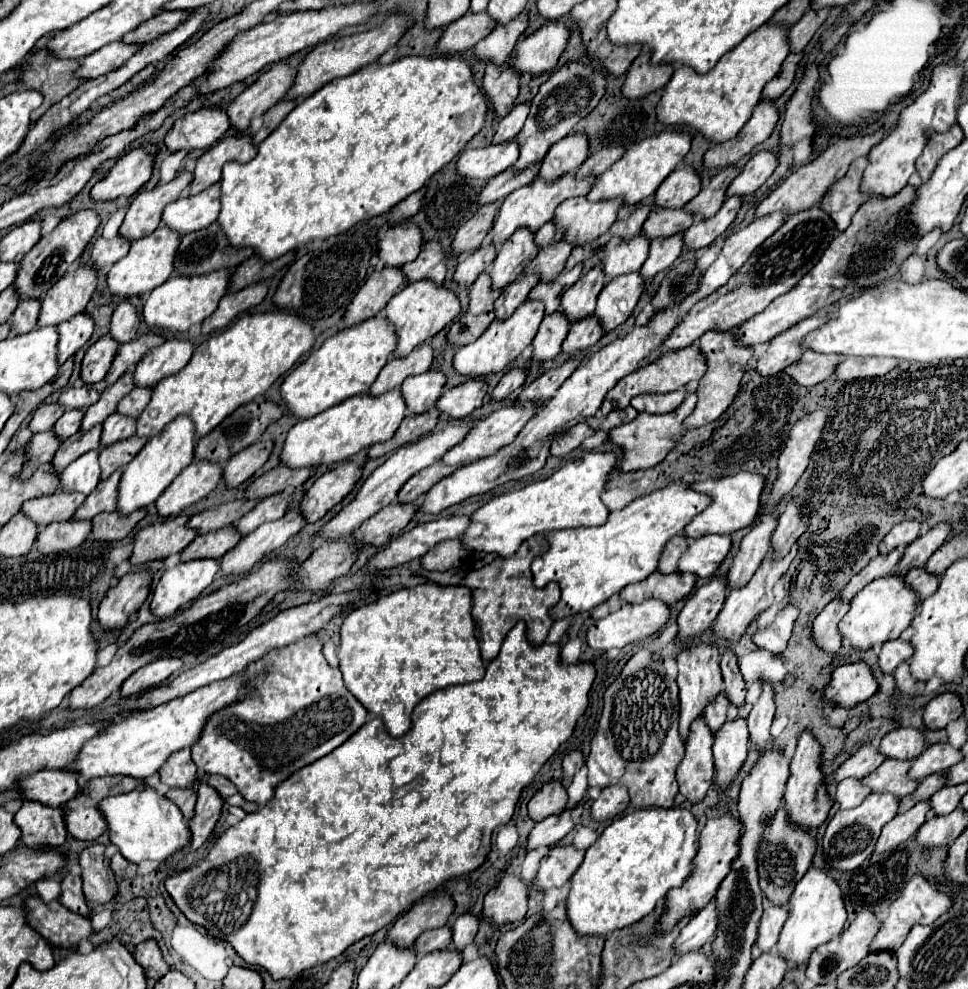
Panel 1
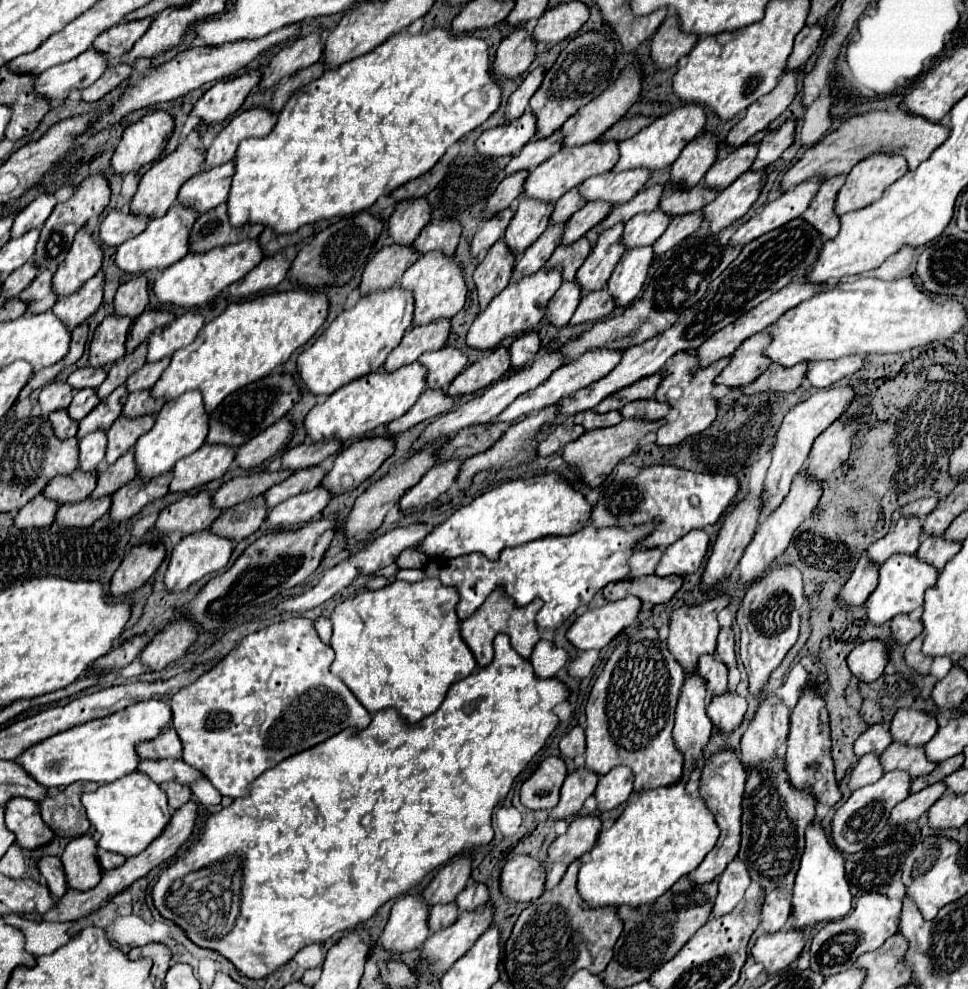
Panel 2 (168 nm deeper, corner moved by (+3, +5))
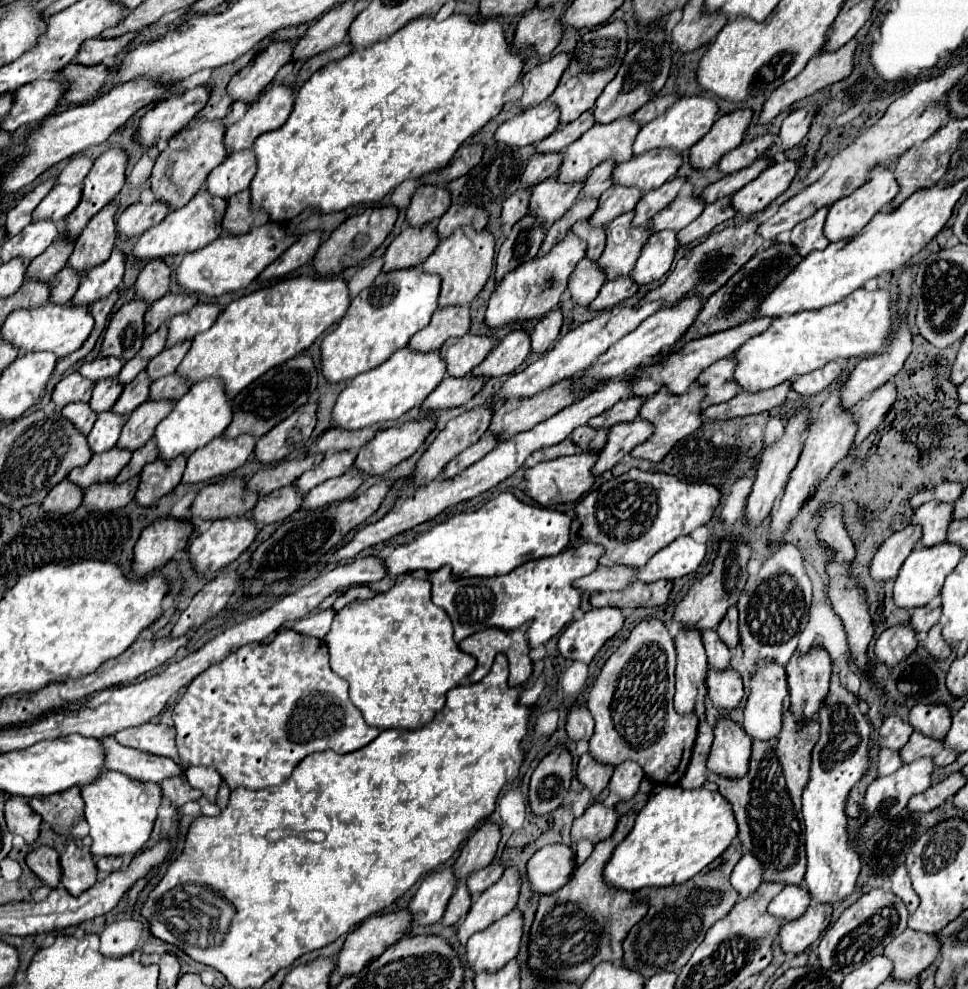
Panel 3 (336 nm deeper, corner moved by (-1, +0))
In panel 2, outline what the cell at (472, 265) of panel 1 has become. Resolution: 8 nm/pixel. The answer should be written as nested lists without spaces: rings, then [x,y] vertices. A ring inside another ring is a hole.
[[[504,208],[496,214],[492,214],[490,218],[486,218],[482,222],[482,228],[476,232],[476,236],[472,240],[472,246],[470,246],[472,256],[478,256],[482,248],[490,248],[498,238],[502,238],[512,216],[514,216],[514,208]]]

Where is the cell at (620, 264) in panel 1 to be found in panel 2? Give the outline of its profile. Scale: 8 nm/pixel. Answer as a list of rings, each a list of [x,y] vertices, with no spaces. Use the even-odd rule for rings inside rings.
[[[652,210],[652,212],[640,212],[632,220],[628,220],[624,234],[622,234],[622,244],[626,248],[638,248],[638,246],[650,246],[656,242],[660,234],[668,228],[668,214],[662,210]]]

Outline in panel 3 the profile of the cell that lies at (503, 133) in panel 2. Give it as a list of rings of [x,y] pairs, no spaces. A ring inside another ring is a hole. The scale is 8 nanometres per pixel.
[[[550,101],[538,103],[514,119],[502,123],[494,133],[496,143],[504,143],[508,147],[526,147],[542,141],[558,127],[558,111]]]

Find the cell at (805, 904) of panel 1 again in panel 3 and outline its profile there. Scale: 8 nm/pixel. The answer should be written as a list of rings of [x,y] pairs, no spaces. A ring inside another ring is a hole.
[[[844,691],[840,695],[828,695],[824,707],[818,713],[820,739],[812,751],[812,775],[802,795],[802,815],[806,825],[806,875],[804,883],[812,903],[840,903],[846,901],[860,873],[860,859],[854,849],[854,841],[846,831],[844,803],[850,789],[862,779],[870,767],[868,759],[868,733],[870,727],[864,713],[854,703],[854,693]]]

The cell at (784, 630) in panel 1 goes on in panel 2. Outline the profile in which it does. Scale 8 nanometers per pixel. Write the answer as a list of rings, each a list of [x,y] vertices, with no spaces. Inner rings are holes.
[[[796,566],[770,568],[762,578],[746,588],[744,600],[736,612],[736,622],[740,626],[740,658],[744,662],[750,692],[760,694],[770,672],[784,660],[788,650],[796,644],[800,630],[800,608],[804,604],[802,576]]]

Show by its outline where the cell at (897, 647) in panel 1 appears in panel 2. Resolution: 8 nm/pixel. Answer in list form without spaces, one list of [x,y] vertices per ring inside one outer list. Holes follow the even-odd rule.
[[[900,614],[892,620],[892,636],[898,644],[908,644],[912,638],[922,634],[922,622],[920,620],[910,620],[908,614]]]

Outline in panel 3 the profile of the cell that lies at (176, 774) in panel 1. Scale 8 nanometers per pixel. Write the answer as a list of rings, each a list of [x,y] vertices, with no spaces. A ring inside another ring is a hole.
[[[146,723],[140,727],[130,727],[114,735],[114,739],[120,745],[180,761],[174,737],[176,737],[176,729],[162,725],[162,723]]]

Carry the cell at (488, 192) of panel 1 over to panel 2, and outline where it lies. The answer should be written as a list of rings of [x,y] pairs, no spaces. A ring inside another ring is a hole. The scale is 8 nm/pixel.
[[[560,130],[548,138],[532,138],[518,156],[514,156],[506,168],[506,174],[514,174],[518,170],[534,170],[544,160],[560,150]]]

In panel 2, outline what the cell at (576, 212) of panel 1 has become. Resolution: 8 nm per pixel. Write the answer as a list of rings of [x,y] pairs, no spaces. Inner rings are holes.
[[[610,170],[604,174],[596,174],[594,178],[586,178],[580,184],[580,194],[586,200],[606,200],[612,204],[624,204],[634,198],[648,180],[648,170],[624,170],[620,174]]]

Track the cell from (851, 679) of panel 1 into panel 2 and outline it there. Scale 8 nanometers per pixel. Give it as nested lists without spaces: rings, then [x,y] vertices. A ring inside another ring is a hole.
[[[874,638],[858,644],[850,656],[848,656],[848,666],[852,674],[862,680],[862,682],[874,682],[884,674],[884,668],[888,664],[888,644]]]

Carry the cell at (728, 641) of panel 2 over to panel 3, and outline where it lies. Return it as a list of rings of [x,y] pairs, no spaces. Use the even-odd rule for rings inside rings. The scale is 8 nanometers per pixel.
[[[730,607],[726,619],[720,623],[720,627],[716,627],[718,637],[726,643],[726,647],[736,647],[740,643],[740,635],[738,635],[738,609]]]

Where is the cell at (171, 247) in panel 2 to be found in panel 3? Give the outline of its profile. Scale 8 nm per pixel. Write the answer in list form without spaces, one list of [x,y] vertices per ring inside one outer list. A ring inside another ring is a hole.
[[[198,191],[186,205],[184,209],[176,209],[170,211],[162,223],[154,225],[152,229],[148,229],[146,233],[142,233],[138,237],[138,241],[134,243],[134,257],[136,259],[164,259],[168,255],[180,255],[180,253],[192,253],[198,251],[202,247],[206,247],[208,243],[212,243],[214,239],[218,239],[218,225],[226,211],[226,201],[224,199],[216,199],[212,195],[208,195],[206,191]]]

